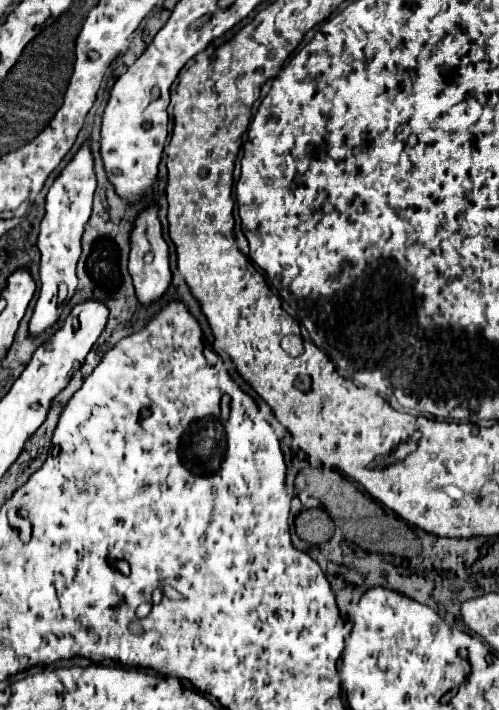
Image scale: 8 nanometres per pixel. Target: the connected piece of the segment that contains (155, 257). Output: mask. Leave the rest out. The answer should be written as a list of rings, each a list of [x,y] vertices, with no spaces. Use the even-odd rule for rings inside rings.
[[[147,208],[135,220],[135,228],[131,232],[131,256],[129,256],[129,272],[137,290],[137,298],[143,306],[159,300],[167,288],[171,286],[171,270],[169,270],[169,246],[163,240],[161,224],[157,220],[157,208]]]

